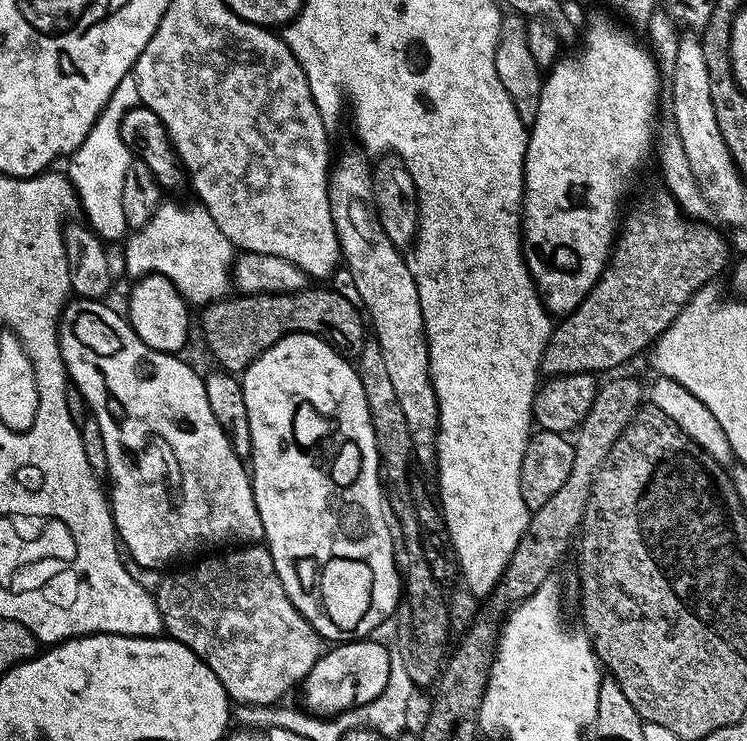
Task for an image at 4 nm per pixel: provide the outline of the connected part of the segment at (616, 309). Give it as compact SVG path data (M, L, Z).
M671 191L652 192L632 209L627 209L619 229L614 251L608 265L578 307L553 327L546 350L540 359L540 371L545 377L569 376L579 372L601 374L627 362L640 351L651 349L664 331L678 318L688 300L705 284L715 281L720 271L727 269L728 244L716 228L689 218Z

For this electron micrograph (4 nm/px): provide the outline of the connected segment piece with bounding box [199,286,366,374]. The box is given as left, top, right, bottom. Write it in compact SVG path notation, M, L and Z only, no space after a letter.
M309 286L300 289L298 292L291 294L280 294L273 299L271 295L256 295L256 294L236 294L231 298L221 298L213 300L203 305L200 316L200 328L202 333L203 343L206 345L207 351L214 357L221 369L233 374L243 374L256 358L265 351L266 348L274 346L274 342L287 336L289 332L303 332L309 327L308 325L308 311L311 308L332 308L332 336L330 335L330 343L337 352L341 354L359 353L363 348L366 339L366 320L362 315L361 309L357 307L351 299L347 300L340 292L335 292L332 288L315 288Z

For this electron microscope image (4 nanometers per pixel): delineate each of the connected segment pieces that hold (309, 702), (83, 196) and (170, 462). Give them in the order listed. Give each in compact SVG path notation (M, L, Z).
M357 638L329 647L318 658L318 662L314 662L308 677L302 681L305 704L303 707L308 707L310 711L317 712L324 718L331 718L337 713L350 711L374 701L386 687L393 657L393 653L387 652L376 638Z
M128 75L114 86L114 94L106 102L106 106L98 114L90 134L78 146L78 150L73 152L70 160L72 164L66 168L66 174L72 181L74 190L78 195L81 207L88 214L87 223L92 231L104 242L120 242L125 239L129 231L126 216L123 213L122 190L126 181L126 172L130 169L130 164L134 159L133 149L122 140L120 127L122 118L132 108L140 104L138 94L138 82L135 75Z
M69 299L64 305L64 311L60 314L60 349L62 350L62 362L68 371L71 383L76 384L81 391L82 398L87 404L87 411L91 419L98 422L102 430L102 443L106 446L106 457L109 462L107 479L112 480L112 492L110 488L110 507L112 521L116 523L116 535L123 551L130 557L131 563L140 568L160 568L167 560L176 560L179 556L188 556L191 552L203 553L212 550L215 544L220 546L247 546L263 541L264 527L262 518L258 518L258 506L254 502L252 493L252 477L245 461L230 446L222 426L214 418L210 410L210 401L206 399L206 386L204 376L196 373L187 359L171 352L159 352L144 345L142 338L135 333L132 325L123 315L120 316L103 299Z

